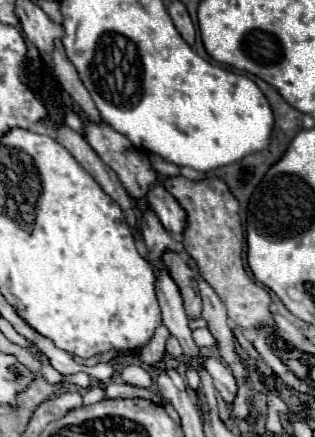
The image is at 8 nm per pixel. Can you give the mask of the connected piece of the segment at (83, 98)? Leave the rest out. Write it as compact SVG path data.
M55 39L55 45L53 45L53 51L51 51L51 61L53 61L53 71L55 71L55 77L59 79L61 87L73 97L73 101L87 113L87 117L91 121L101 121L101 115L91 99L91 95L87 93L85 85L81 83L73 63L67 59L65 55L65 49L63 49L63 43L61 39Z

